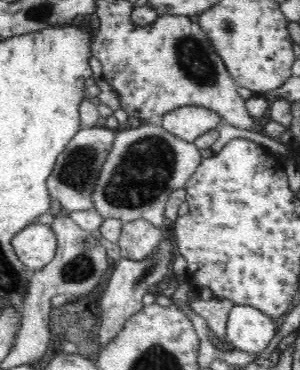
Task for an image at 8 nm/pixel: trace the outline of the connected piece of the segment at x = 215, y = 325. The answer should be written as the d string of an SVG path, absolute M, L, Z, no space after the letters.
M215 296L208 301L204 301L198 297L191 299L189 305L198 315L201 315L206 320L213 338L220 339L217 341L217 344L219 346L227 346L227 341L225 340L226 323L231 301Z

